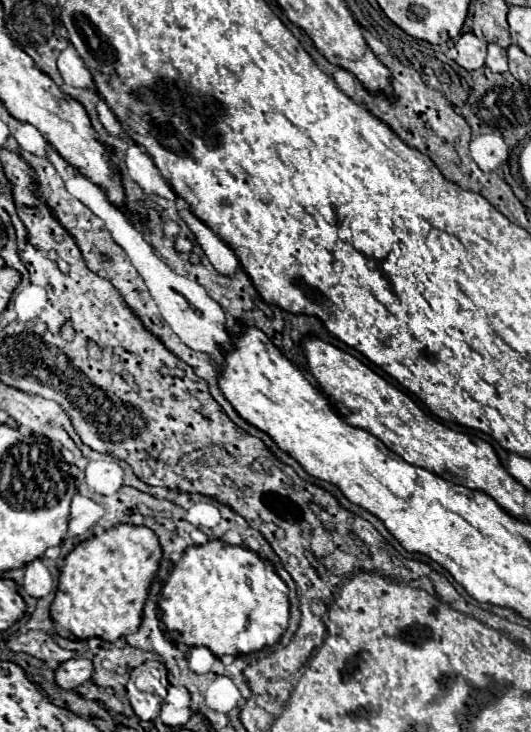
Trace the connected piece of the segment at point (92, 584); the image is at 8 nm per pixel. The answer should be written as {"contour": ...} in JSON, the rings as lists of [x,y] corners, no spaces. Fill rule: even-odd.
{"contour":[[[121,524],[77,544],[65,558],[51,620],[59,636],[89,640],[93,636],[115,642],[133,634],[141,624],[143,604],[159,570],[161,546],[157,534],[145,526]]]}

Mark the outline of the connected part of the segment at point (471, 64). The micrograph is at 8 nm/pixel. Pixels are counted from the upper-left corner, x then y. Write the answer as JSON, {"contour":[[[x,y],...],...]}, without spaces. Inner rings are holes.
{"contour":[[[465,32],[459,42],[455,44],[459,56],[457,56],[457,64],[465,70],[479,70],[483,64],[485,64],[485,59],[487,56],[487,42],[477,38],[473,32]]]}

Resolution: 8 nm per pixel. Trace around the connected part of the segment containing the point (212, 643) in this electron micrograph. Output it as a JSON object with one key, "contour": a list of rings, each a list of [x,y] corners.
{"contour":[[[211,540],[203,546],[191,546],[175,564],[159,598],[161,620],[173,642],[185,646],[205,646],[215,656],[249,654],[265,646],[275,646],[289,624],[287,586],[255,552],[243,546],[231,546],[221,540]]]}

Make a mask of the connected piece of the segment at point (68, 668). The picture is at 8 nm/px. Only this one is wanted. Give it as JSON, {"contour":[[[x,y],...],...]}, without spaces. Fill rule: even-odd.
{"contour":[[[71,658],[69,662],[61,662],[61,666],[55,670],[55,682],[65,690],[77,688],[79,684],[91,680],[91,676],[93,664],[85,658]]]}

